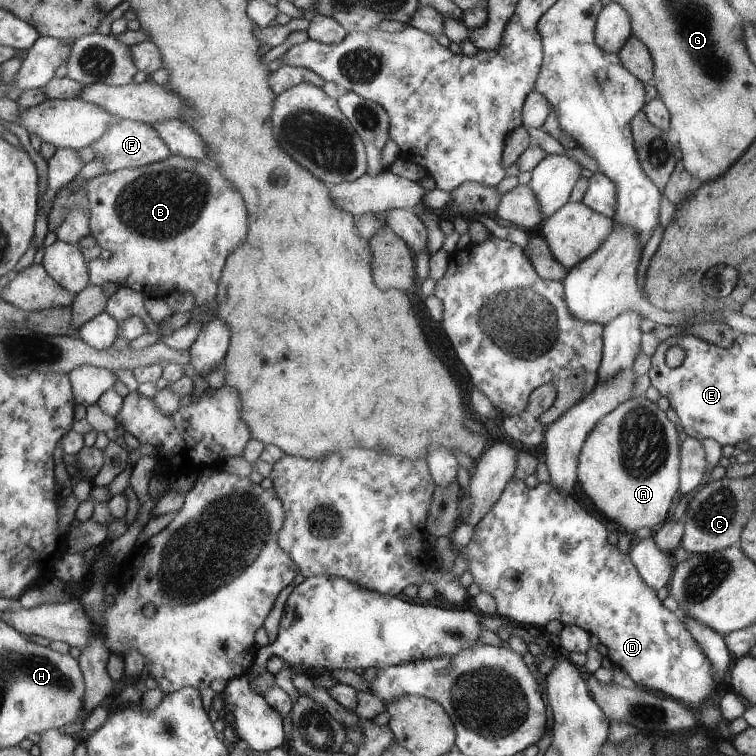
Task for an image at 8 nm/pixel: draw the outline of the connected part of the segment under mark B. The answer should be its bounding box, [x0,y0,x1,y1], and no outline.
[80,154,248,325]

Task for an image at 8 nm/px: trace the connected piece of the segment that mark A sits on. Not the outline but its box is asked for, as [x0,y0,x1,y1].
[578,396,681,534]

